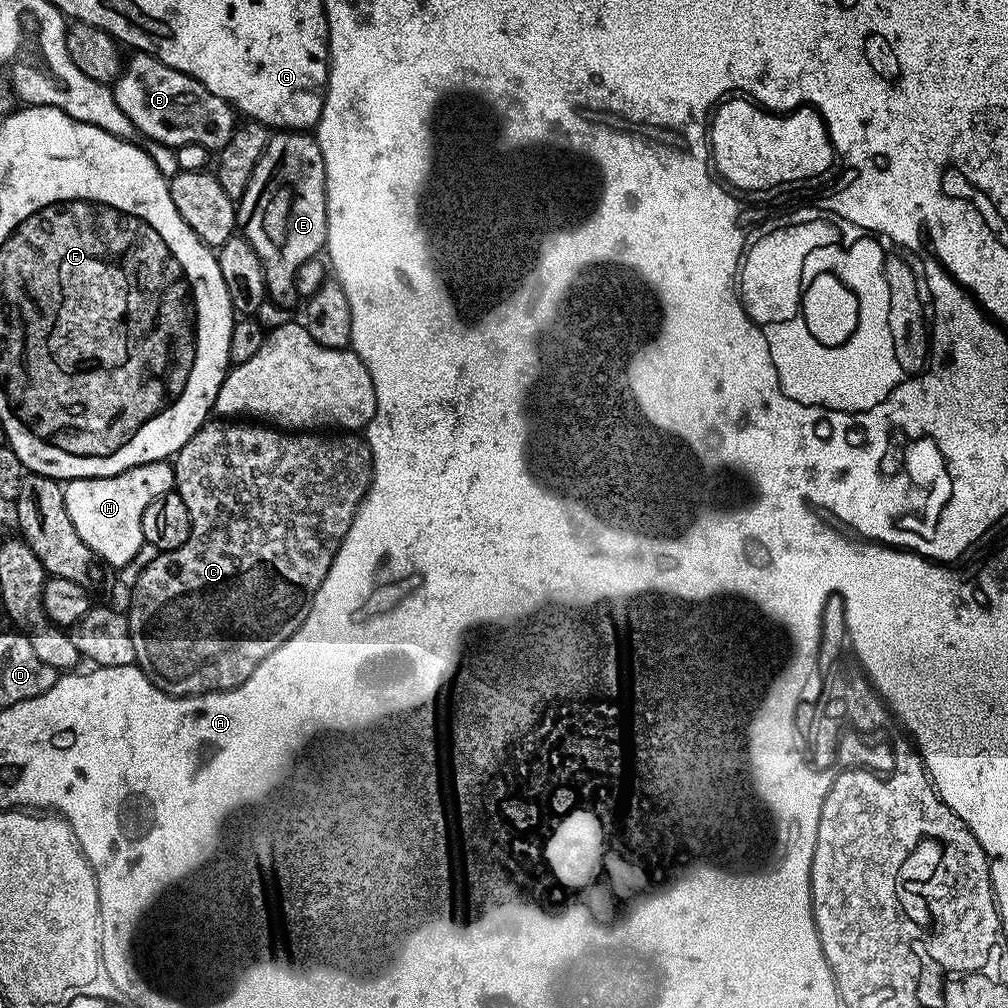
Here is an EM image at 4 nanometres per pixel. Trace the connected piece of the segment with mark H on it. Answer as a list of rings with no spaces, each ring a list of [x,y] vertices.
[[[168,460],[136,464],[116,476],[95,476],[89,480],[69,480],[63,485],[66,514],[78,530],[78,538],[105,565],[128,564],[145,547],[142,514],[154,498],[173,491],[176,469]]]

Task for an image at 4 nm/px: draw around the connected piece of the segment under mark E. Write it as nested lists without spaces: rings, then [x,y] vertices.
[[[296,134],[293,140],[284,140],[281,144],[269,142],[264,151],[263,158],[258,162],[258,166],[254,170],[254,174],[250,178],[250,186],[246,190],[246,194],[238,202],[238,220],[242,225],[242,236],[248,239],[250,247],[256,251],[255,259],[258,261],[262,275],[264,277],[264,286],[269,297],[272,296],[276,300],[288,300],[292,296],[292,287],[296,284],[296,275],[300,272],[300,267],[307,262],[311,256],[321,255],[322,249],[328,243],[328,207],[326,206],[326,170],[324,169],[324,155],[320,152],[320,145],[315,139],[308,134]]]

